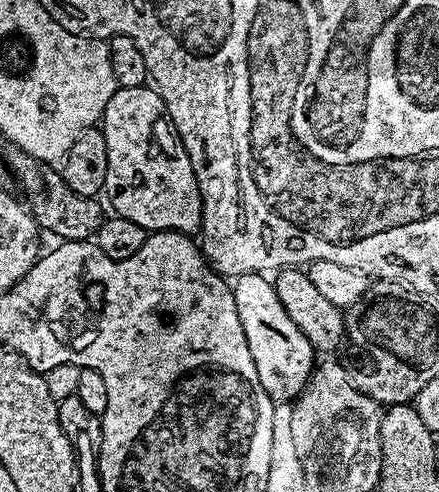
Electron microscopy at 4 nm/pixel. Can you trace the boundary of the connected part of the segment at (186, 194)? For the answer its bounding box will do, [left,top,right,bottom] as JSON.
[100,85,202,235]

